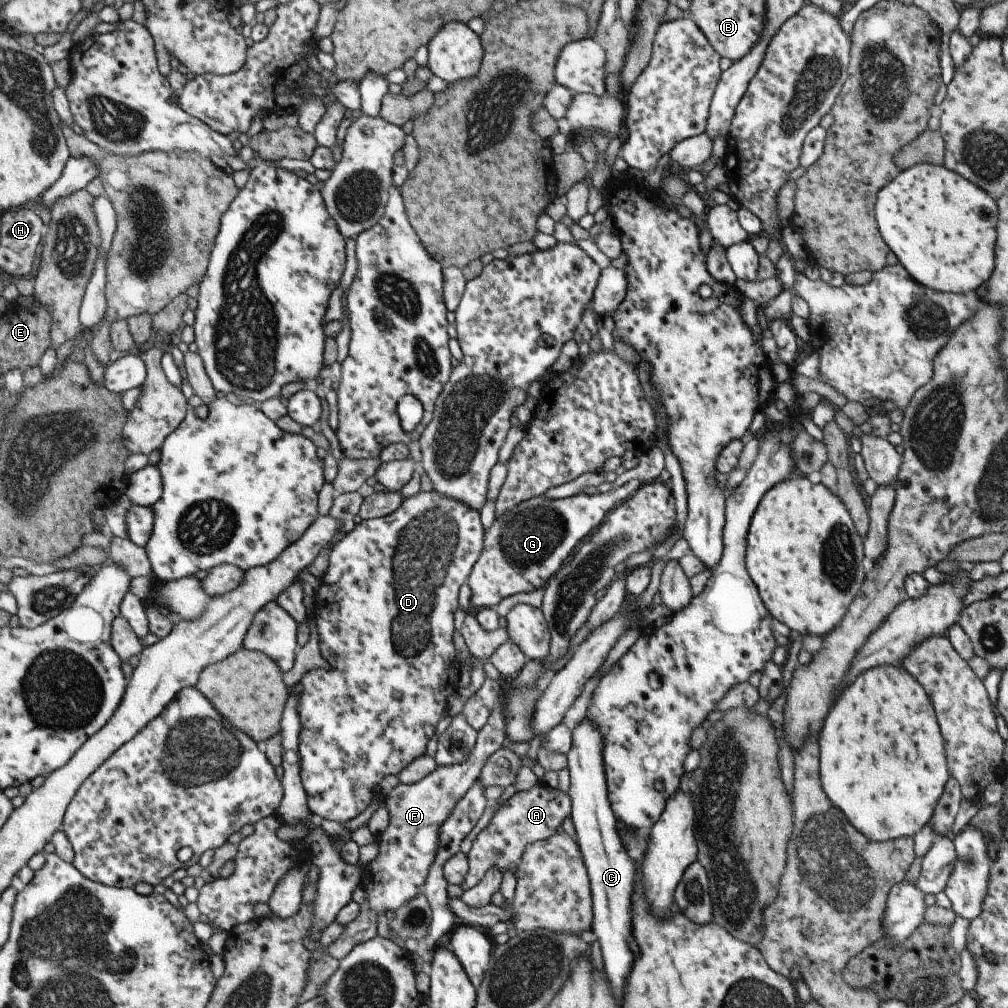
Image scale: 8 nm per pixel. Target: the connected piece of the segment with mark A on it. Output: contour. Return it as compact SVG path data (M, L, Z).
M539 782L531 790L517 791L501 805L491 818L491 822L475 836L471 850L465 855L468 864L467 873L458 886L462 891L471 889L491 866L500 871L500 876L507 868L514 874L525 846L552 836L565 816L571 817L570 801L567 794L562 794L557 788L547 788Z

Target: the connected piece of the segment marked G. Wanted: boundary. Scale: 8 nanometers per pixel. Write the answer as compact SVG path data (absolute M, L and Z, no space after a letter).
M630 479L613 492L593 496L579 493L560 500L547 500L540 495L520 501L508 512L495 516L491 526L484 531L481 553L465 580L470 591L471 612L494 608L500 600L516 592L543 588L579 542L640 485L638 480Z

